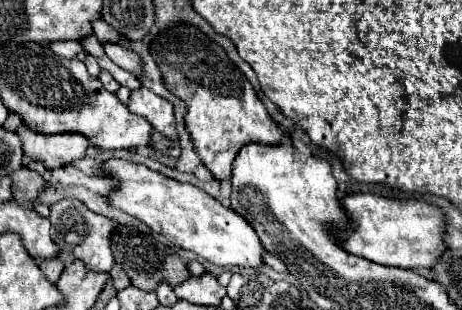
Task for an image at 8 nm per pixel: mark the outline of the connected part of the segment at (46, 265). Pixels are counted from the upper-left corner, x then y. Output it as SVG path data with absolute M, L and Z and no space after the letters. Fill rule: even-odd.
M58 257L58 259L40 259L38 261L38 267L42 269L42 273L52 281L52 283L56 283L58 281L58 277L60 277L60 273L62 273L62 269L64 269L64 261Z

